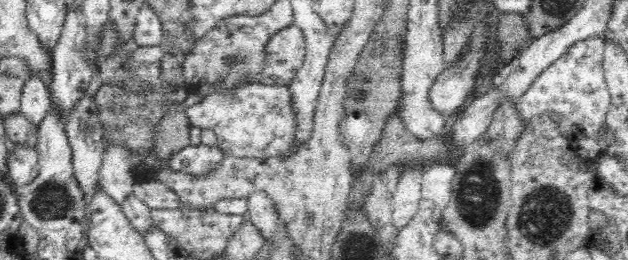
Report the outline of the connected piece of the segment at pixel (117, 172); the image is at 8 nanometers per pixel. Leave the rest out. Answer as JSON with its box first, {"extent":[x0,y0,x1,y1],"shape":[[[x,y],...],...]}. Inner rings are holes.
{"extent":[98,144,137,205],"shape":[[[106,144],[102,158],[98,183],[120,205],[133,191],[133,184],[137,182],[133,177],[131,150],[123,144]]]}

